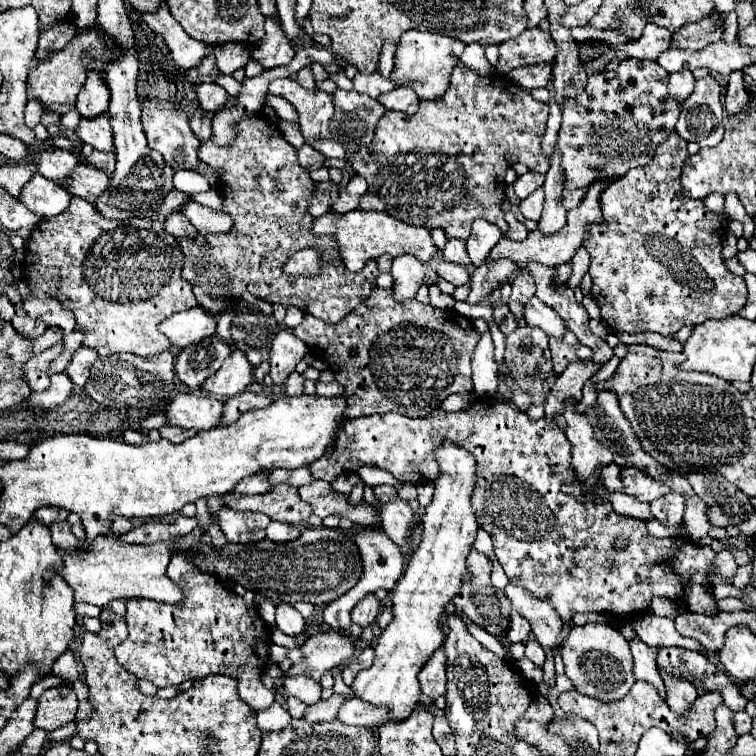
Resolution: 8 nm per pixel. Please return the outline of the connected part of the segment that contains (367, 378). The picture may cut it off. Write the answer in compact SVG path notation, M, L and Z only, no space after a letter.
M374 287L370 297L338 323L326 323L312 315L304 315L302 323L294 329L294 335L300 337L318 359L328 363L336 381L344 385L348 395L348 413L344 415L348 419L374 413L384 415L388 411L408 417L426 417L432 409L440 407L448 395L472 393L470 359L480 335L472 321L454 309L436 309L432 305L418 303L416 299L396 301L392 289Z

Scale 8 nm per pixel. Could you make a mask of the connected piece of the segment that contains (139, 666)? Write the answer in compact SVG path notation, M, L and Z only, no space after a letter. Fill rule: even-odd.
M172 557L168 577L184 585L188 601L184 605L168 605L148 599L126 601L128 639L118 645L116 657L138 679L146 679L156 687L168 687L186 679L202 679L212 673L230 675L238 681L238 693L254 711L274 703L274 691L266 689L260 681L268 665L270 627L258 615L246 611L244 599L236 597L230 587L208 573L192 569L184 557Z

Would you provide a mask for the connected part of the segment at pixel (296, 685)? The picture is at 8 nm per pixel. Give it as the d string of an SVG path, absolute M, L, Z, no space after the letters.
M294 675L294 677L282 677L282 685L286 687L286 691L294 697L298 697L300 701L312 705L316 701L320 701L320 691L322 685L318 681L314 681L308 675Z

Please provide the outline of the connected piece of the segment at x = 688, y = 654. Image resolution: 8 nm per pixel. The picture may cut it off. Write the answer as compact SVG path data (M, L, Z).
M660 647L656 653L656 667L660 673L666 671L672 677L682 677L704 691L718 691L724 697L726 707L732 711L742 711L748 703L748 699L722 669L696 651L682 647Z

